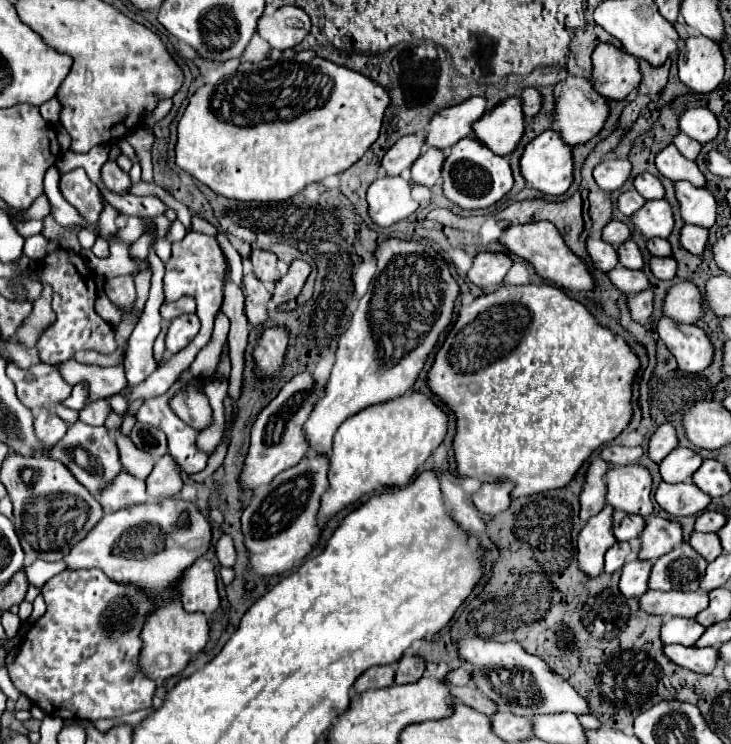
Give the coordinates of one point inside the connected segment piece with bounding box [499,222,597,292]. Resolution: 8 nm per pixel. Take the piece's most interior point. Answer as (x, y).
(540, 243)

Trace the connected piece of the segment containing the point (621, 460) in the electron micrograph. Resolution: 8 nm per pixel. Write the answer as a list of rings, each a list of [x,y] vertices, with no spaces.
[[[607,444],[601,448],[601,458],[615,464],[615,466],[627,466],[627,464],[637,464],[637,460],[643,456],[643,448],[635,446],[635,448],[627,448],[627,446],[615,446],[615,444]]]

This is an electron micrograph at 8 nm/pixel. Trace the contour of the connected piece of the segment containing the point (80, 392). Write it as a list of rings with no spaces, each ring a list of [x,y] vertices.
[[[77,384],[77,386],[73,388],[71,396],[65,398],[61,404],[67,406],[67,408],[83,408],[83,406],[85,406],[85,400],[87,400],[87,392],[89,392],[87,388],[83,388],[81,384]]]

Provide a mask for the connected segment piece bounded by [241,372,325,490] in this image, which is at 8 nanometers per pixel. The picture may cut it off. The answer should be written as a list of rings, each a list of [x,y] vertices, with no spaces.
[[[309,372],[293,376],[281,392],[271,400],[267,408],[263,408],[251,428],[251,446],[245,460],[245,470],[241,474],[241,488],[259,488],[271,482],[279,472],[295,466],[309,450],[307,436],[303,436],[303,424],[313,412],[317,400],[325,396],[325,386],[317,384]]]

